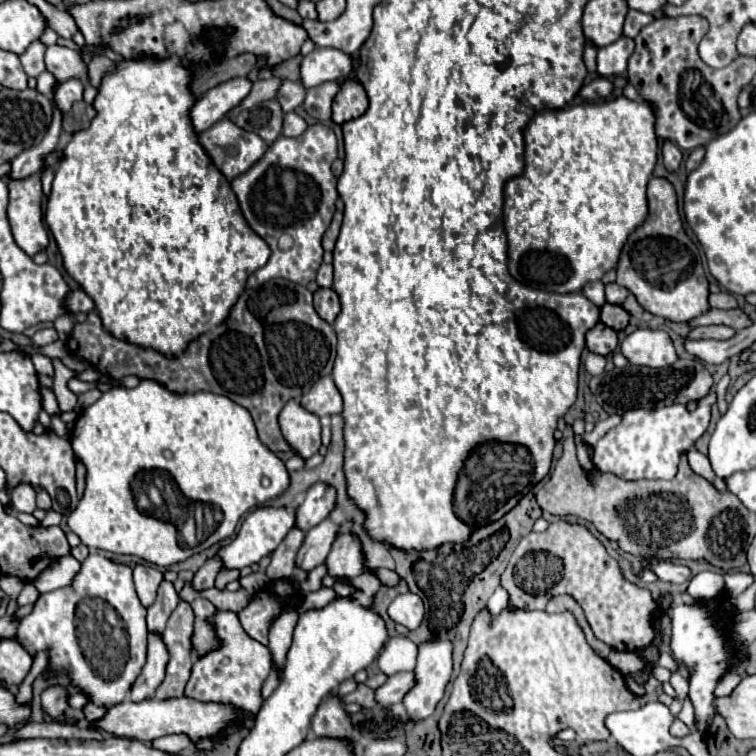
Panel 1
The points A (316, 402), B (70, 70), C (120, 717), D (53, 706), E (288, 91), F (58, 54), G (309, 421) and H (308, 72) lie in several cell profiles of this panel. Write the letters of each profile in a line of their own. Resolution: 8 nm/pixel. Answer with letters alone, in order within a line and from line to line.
A
B F
C
D
E
G
H

